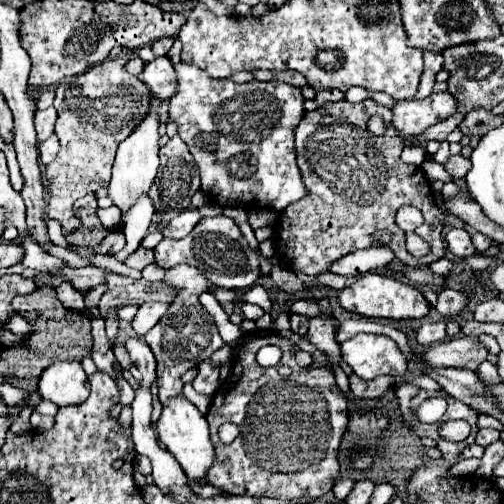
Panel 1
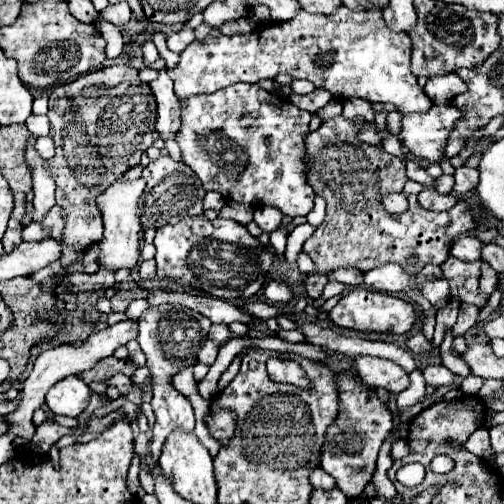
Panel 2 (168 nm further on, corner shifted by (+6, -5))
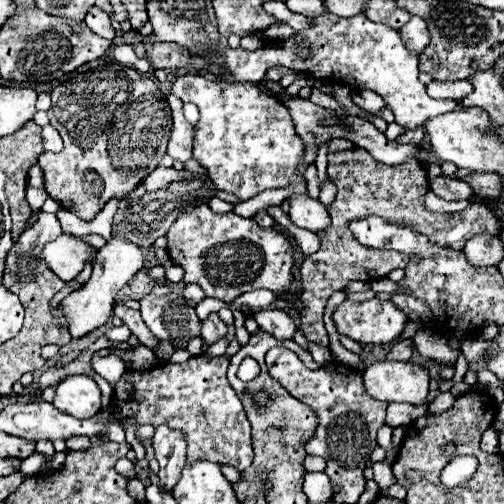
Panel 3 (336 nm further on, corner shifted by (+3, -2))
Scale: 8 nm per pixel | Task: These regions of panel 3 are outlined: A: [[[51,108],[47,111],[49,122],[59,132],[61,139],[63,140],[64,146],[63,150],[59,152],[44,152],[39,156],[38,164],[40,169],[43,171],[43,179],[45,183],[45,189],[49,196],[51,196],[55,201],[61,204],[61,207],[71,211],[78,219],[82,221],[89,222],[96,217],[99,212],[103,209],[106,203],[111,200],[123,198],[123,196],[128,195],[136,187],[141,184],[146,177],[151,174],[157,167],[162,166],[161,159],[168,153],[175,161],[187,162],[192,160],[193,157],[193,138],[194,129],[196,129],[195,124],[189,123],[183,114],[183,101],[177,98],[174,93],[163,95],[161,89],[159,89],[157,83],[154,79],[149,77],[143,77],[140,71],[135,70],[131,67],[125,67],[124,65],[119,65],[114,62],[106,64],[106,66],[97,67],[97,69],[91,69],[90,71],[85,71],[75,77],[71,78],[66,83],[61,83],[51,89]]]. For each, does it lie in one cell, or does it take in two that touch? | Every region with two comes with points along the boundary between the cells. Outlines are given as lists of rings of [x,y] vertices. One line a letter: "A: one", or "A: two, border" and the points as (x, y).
A: two, border (166, 95), (165, 100), (168, 103), (172, 119), (167, 152)

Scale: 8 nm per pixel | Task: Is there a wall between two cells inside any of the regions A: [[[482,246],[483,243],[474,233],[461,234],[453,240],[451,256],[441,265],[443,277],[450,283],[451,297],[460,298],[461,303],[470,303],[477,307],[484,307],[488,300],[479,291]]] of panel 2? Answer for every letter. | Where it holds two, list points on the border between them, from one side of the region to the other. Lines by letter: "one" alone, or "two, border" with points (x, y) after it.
A: two, border (451, 255), (465, 260), (479, 259)

